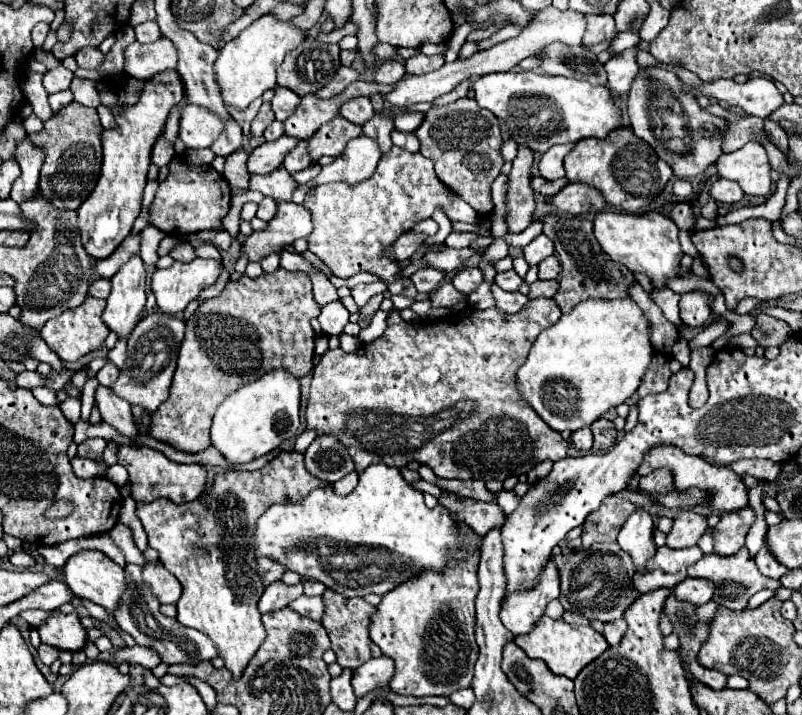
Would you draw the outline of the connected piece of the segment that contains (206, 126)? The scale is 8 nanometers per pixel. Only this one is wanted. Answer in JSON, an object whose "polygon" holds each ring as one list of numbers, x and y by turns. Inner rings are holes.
{"polygon":[[186,105,180,115,180,131,178,139,188,149,210,147,222,131,222,121,214,119,210,111,194,105]]}

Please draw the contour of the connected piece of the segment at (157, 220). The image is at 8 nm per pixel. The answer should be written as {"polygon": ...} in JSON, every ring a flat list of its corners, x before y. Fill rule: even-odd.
{"polygon":[[180,161,170,167,170,175,160,183,150,205,148,223,166,235,190,235,204,229,216,229,222,225,222,219,230,209,230,199,232,189,218,171,214,171,210,165,196,167]]}

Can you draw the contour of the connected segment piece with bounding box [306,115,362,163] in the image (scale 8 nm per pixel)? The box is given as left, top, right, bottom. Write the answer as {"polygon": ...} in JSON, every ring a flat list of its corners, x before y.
{"polygon":[[336,115,332,121,324,123,306,141,308,155,310,155,312,163,318,163,318,159,324,157,324,155,338,157,342,153,342,149,346,147,346,143,350,139,356,139,358,135,362,135,362,127,354,127,352,123,346,123,346,119]]}

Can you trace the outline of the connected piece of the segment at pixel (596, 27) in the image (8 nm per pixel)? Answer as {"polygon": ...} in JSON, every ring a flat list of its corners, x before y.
{"polygon":[[586,15,586,33,584,33,584,45,596,45,600,41,606,41,614,37,614,17,610,15]]}

